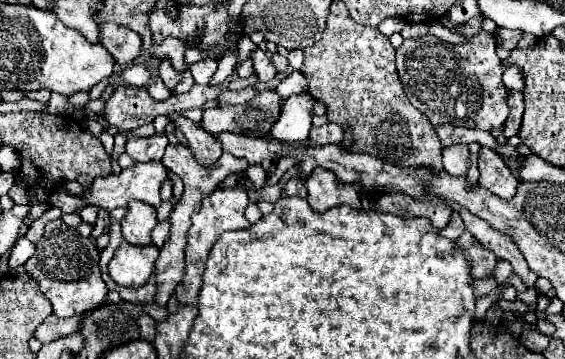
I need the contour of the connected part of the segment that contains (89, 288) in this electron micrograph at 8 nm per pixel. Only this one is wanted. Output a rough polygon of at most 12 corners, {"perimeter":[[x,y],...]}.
{"perimeter":[[62,219],[24,267],[58,317],[108,295],[100,251]]}

